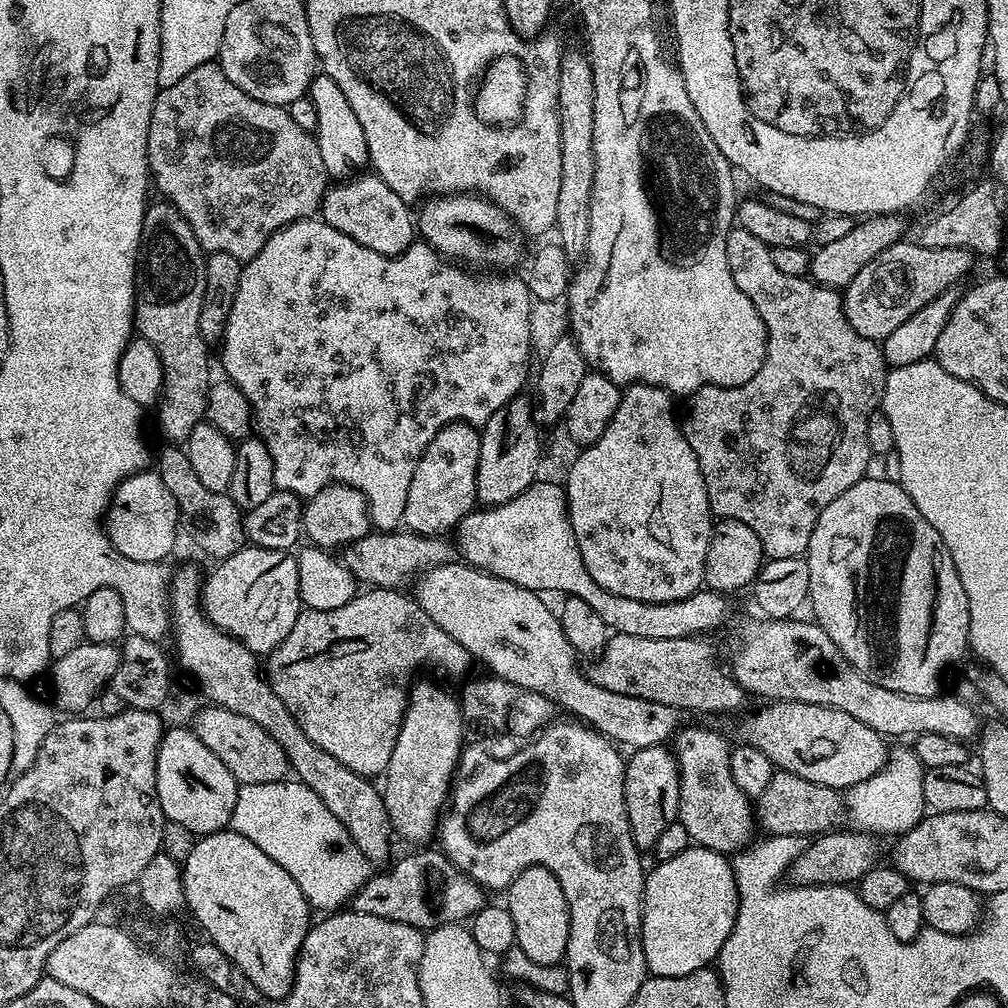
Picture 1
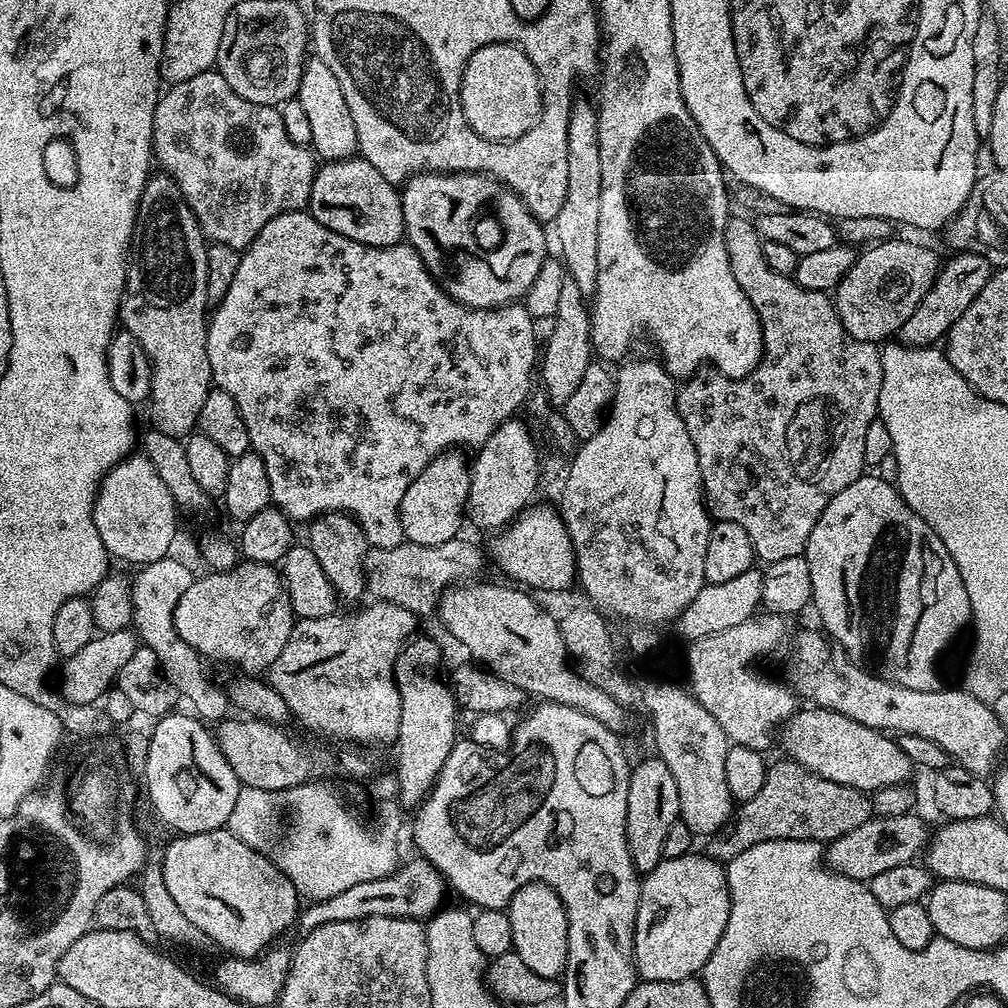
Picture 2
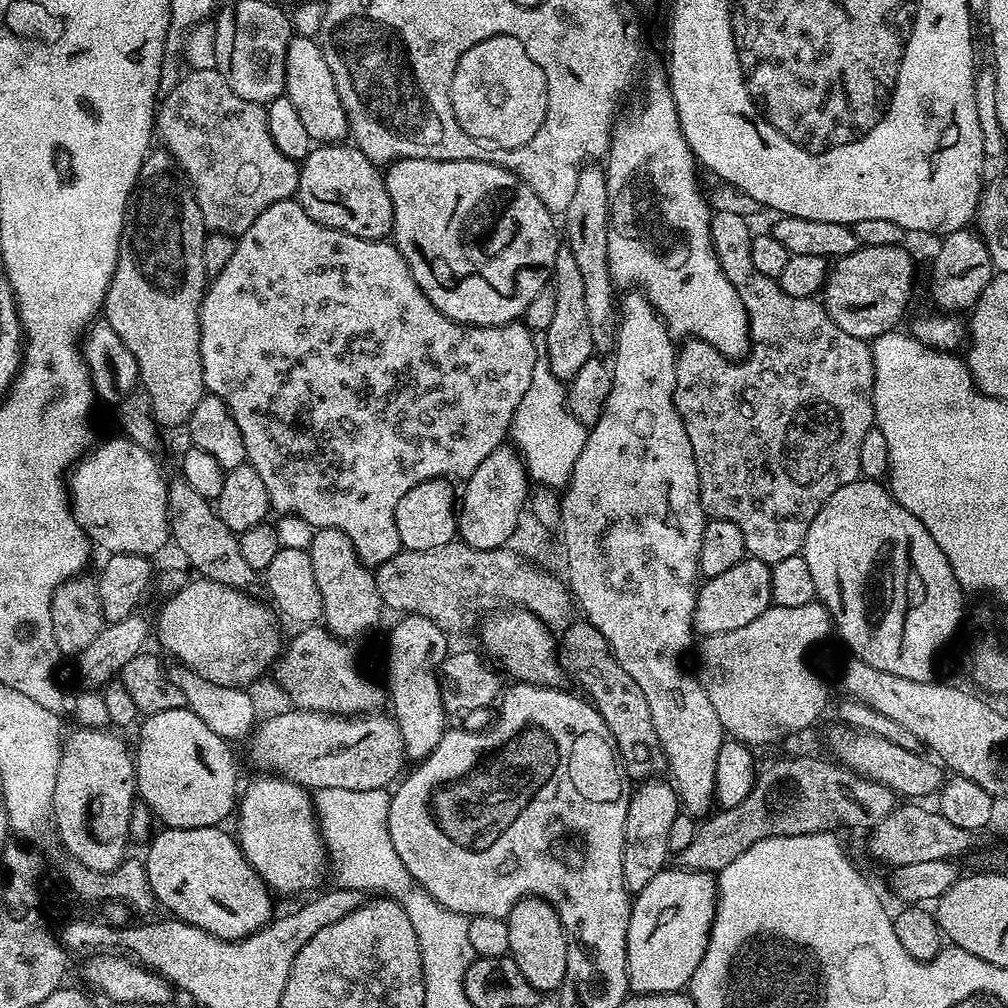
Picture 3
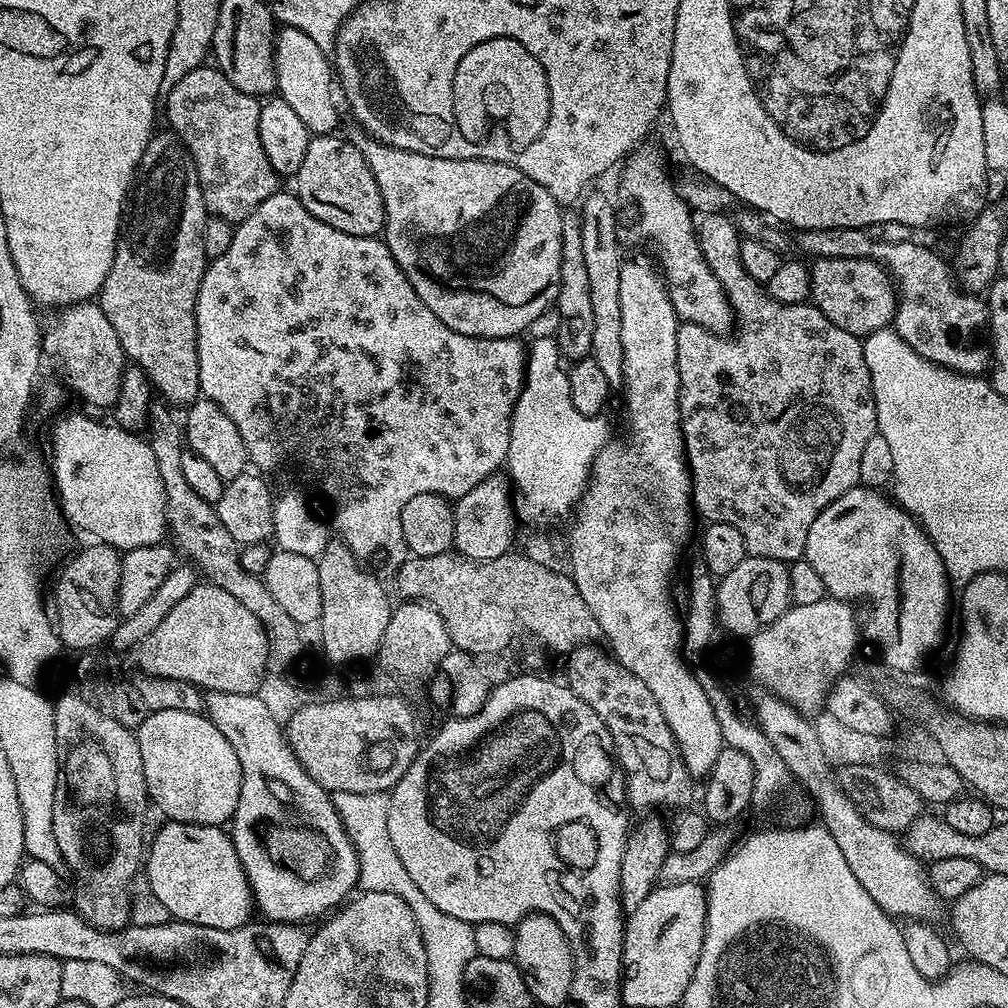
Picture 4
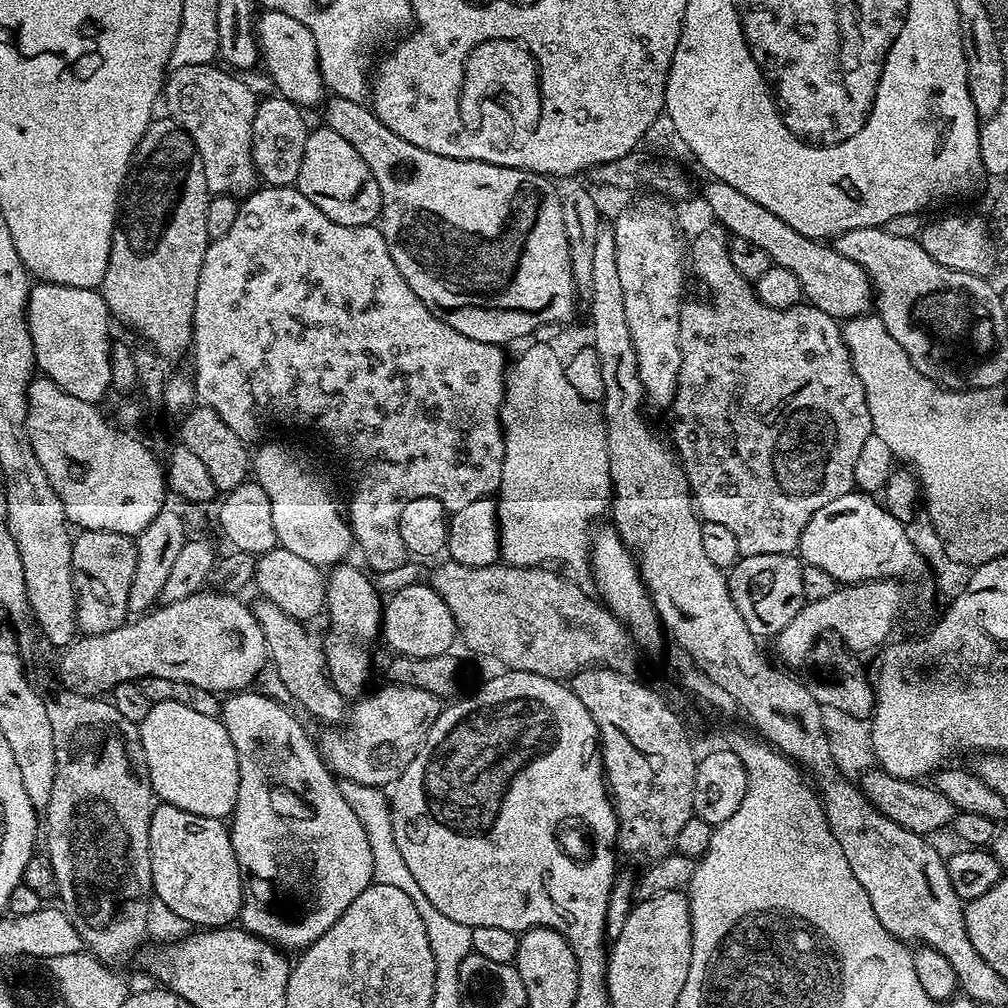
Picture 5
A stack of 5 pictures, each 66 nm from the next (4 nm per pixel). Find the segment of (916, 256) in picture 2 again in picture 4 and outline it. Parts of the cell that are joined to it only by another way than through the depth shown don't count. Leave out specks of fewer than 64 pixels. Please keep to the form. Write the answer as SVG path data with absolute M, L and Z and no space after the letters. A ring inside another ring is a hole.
M820 258L811 265L811 303L815 304L834 326L842 326L858 337L869 336L874 330L893 323L898 297L891 276L881 264L858 258Z

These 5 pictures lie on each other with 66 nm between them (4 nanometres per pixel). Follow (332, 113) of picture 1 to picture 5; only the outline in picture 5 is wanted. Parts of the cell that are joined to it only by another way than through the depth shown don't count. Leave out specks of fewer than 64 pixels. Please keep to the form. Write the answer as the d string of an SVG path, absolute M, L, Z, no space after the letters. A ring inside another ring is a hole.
M267 10L257 15L254 31L260 46L262 68L268 71L270 79L276 83L275 91L285 96L291 104L300 105L301 109L309 110L321 103L326 89L320 73L318 50L314 46L314 38L302 22L289 18L287 14L278 14Z

